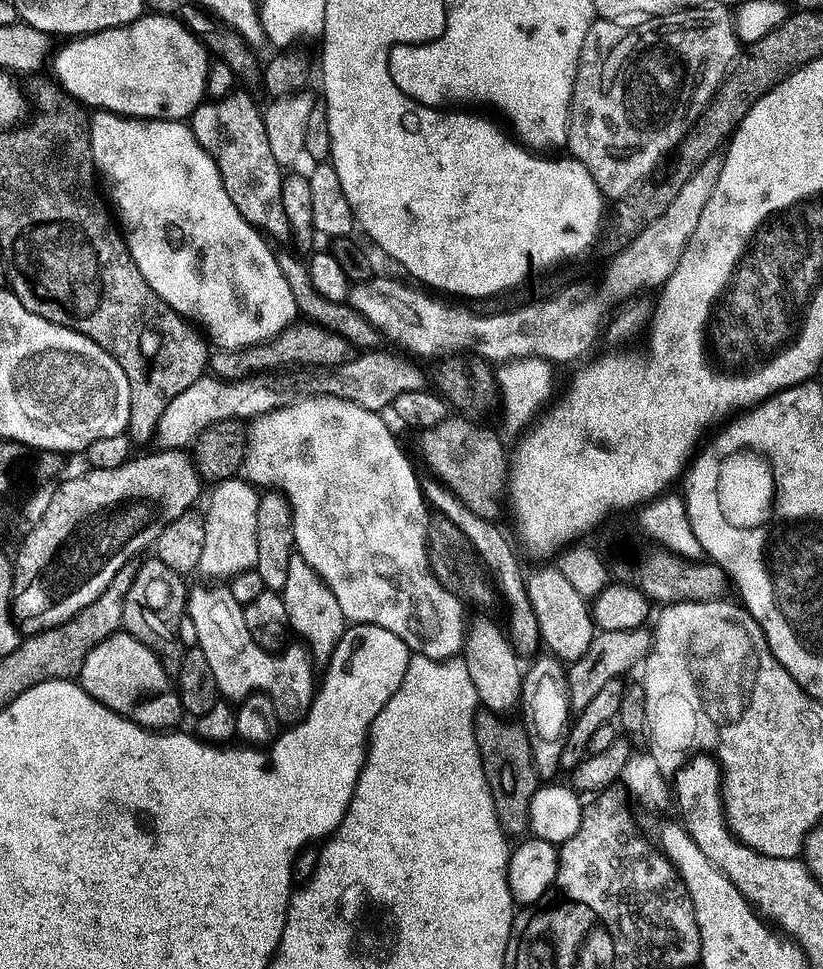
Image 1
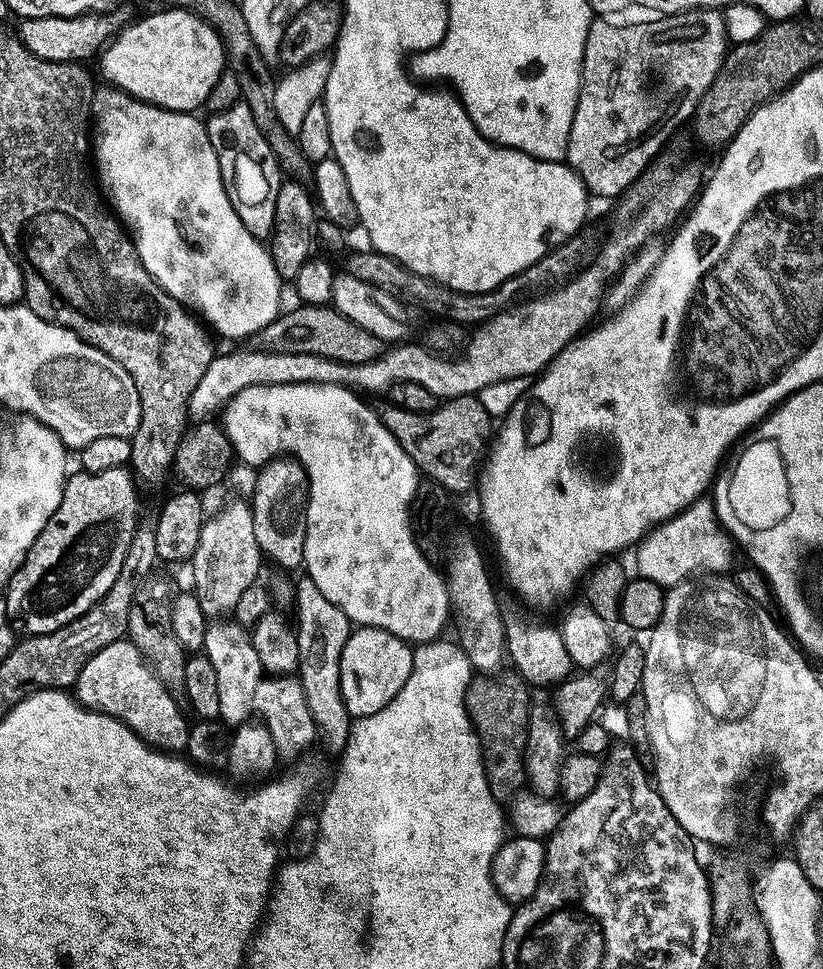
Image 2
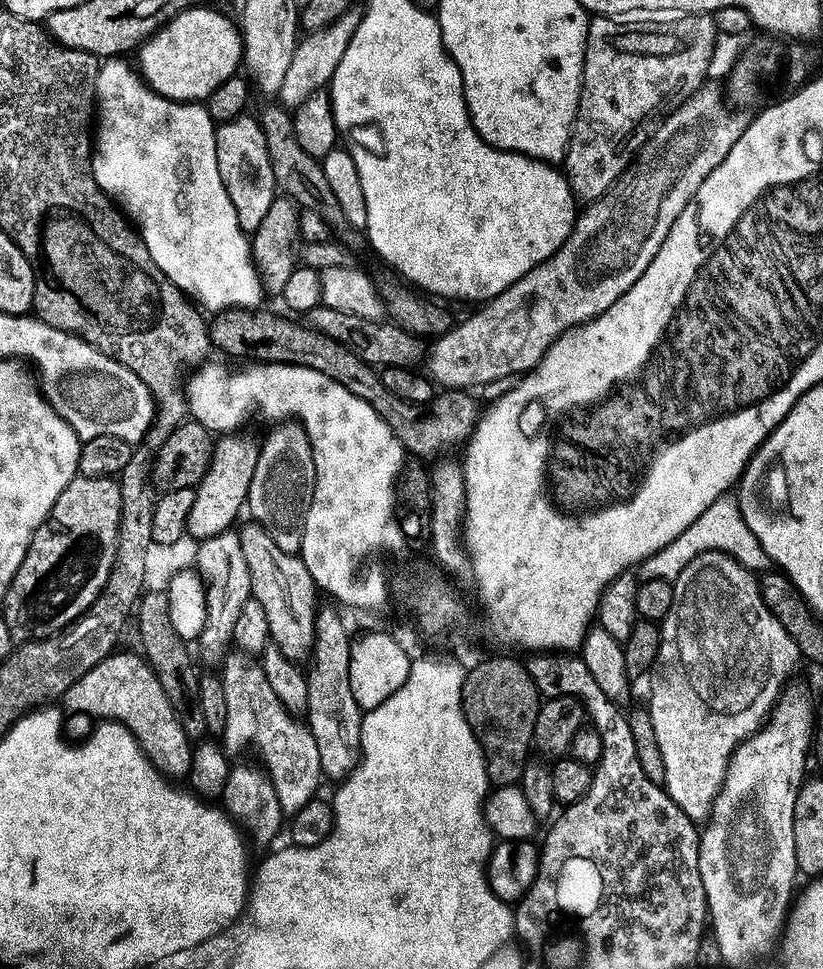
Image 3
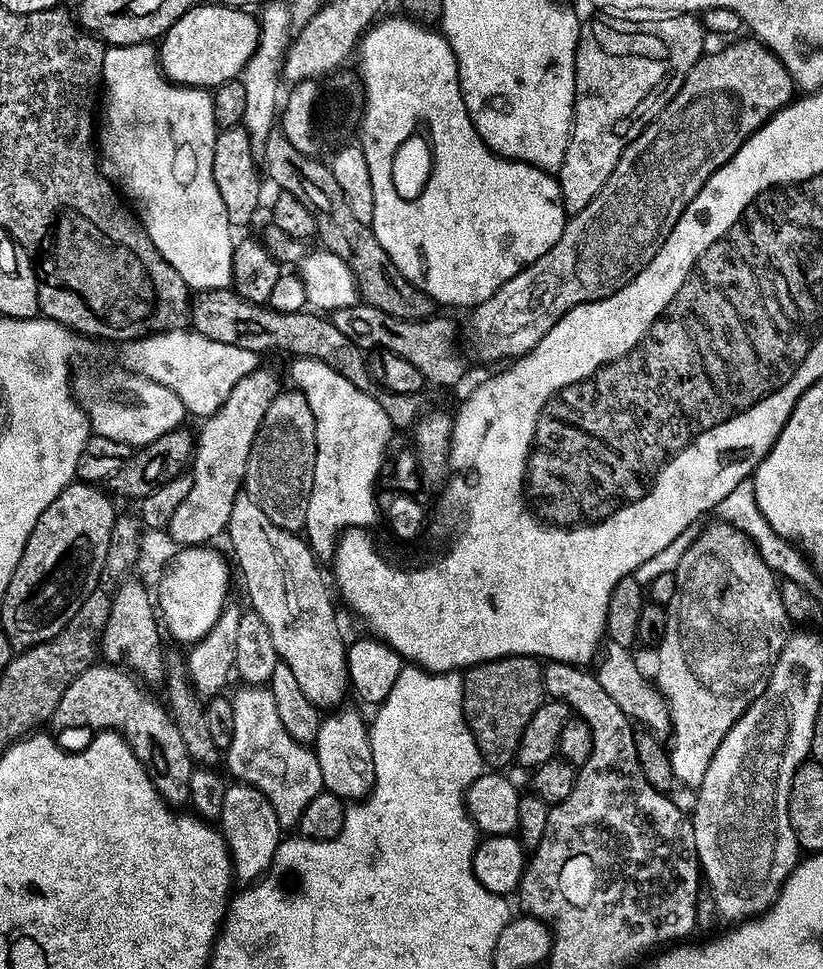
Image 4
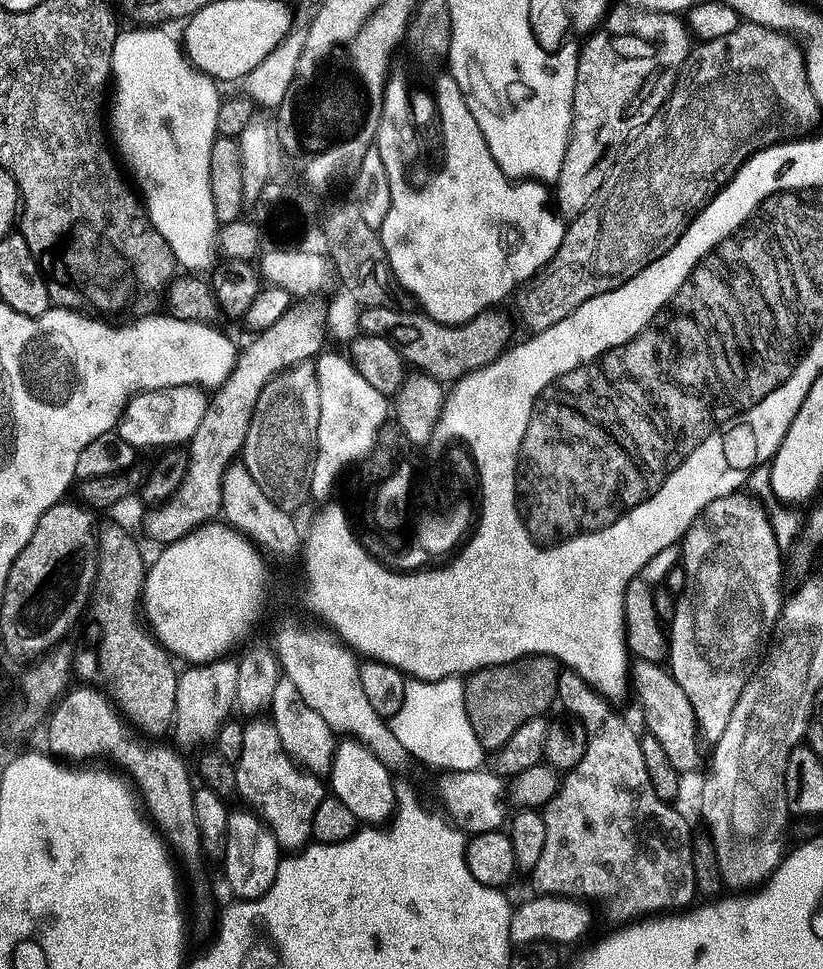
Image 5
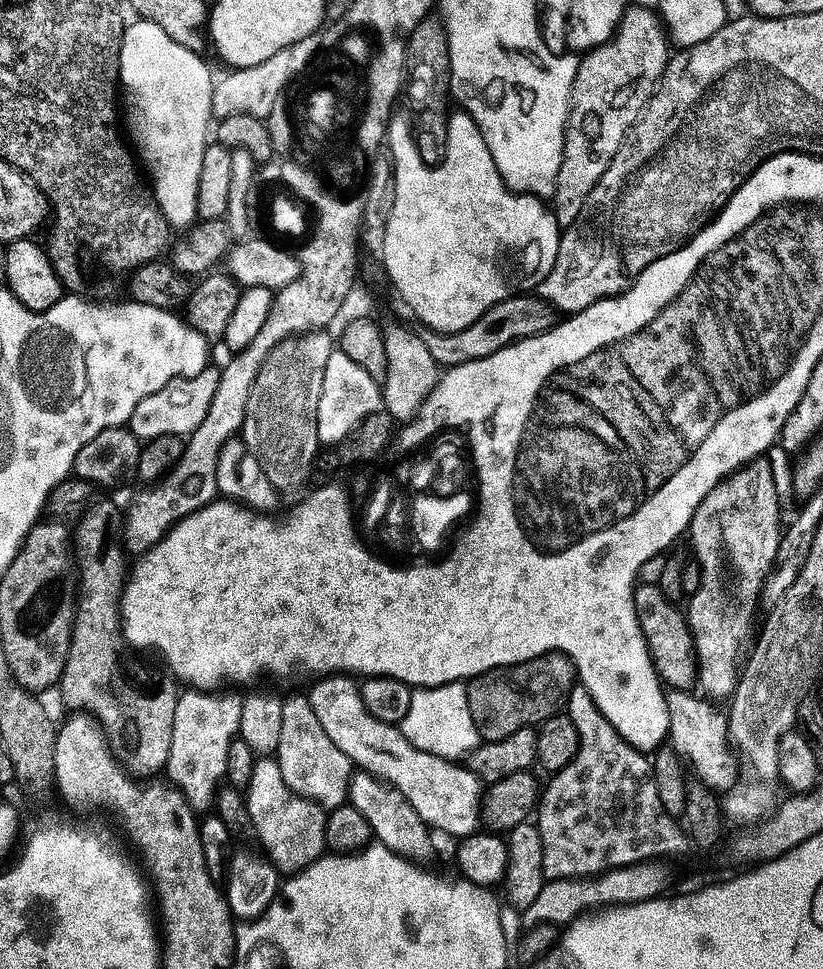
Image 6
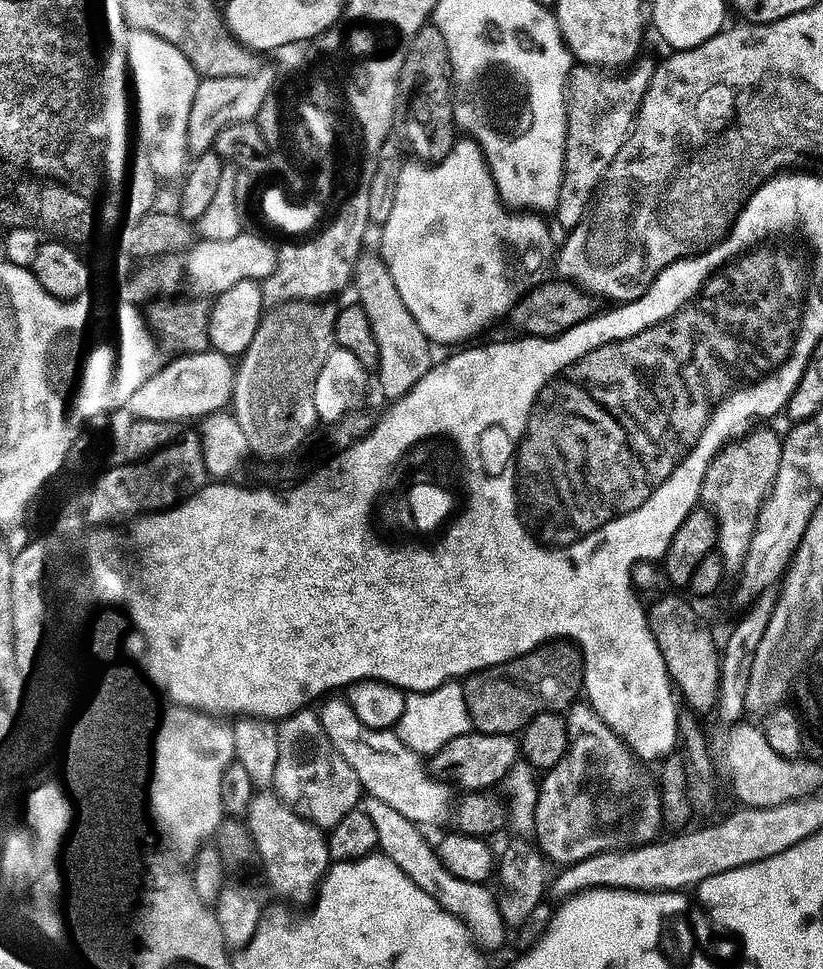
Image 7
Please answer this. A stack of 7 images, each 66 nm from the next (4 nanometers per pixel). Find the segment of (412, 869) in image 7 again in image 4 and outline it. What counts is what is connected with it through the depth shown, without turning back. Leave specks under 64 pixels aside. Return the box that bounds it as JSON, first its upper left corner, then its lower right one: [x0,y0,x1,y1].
[314,709,377,802]

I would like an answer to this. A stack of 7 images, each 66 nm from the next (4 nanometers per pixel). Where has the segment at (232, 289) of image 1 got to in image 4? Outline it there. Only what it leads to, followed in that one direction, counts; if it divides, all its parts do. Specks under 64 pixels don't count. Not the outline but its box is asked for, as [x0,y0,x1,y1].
[98,43,236,294]

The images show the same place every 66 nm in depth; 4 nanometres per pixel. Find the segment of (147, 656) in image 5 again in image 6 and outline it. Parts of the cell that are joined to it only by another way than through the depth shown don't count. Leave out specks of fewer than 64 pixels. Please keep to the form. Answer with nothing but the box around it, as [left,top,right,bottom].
[58,498,182,778]

